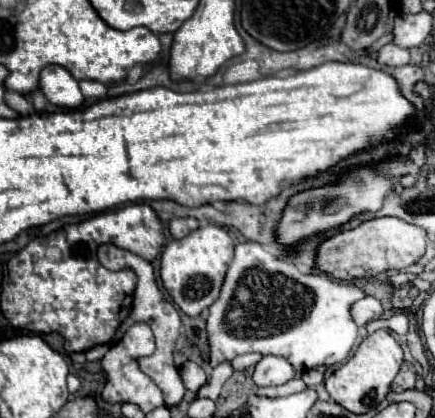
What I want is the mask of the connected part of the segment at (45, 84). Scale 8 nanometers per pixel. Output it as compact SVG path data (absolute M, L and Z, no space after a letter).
M49 65L41 71L39 87L51 105L63 109L77 109L85 101L79 89L79 81L59 65Z

